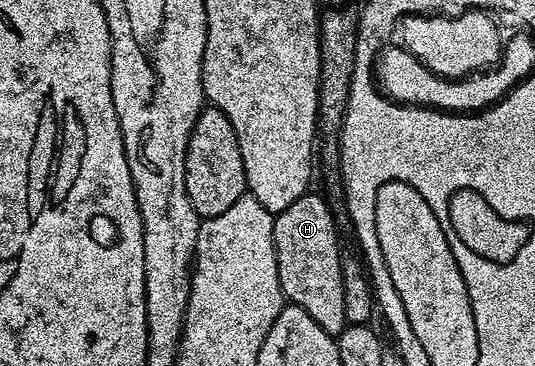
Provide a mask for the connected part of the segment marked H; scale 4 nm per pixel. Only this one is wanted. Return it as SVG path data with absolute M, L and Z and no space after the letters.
M319 193L316 194L303 194L294 200L294 204L290 204L290 208L275 215L272 227L278 280L285 299L291 305L302 308L302 312L306 312L306 316L310 316L310 320L322 328L322 332L339 336L349 325L346 303L342 297L344 281L340 238L336 235L336 222L332 219L333 207Z

